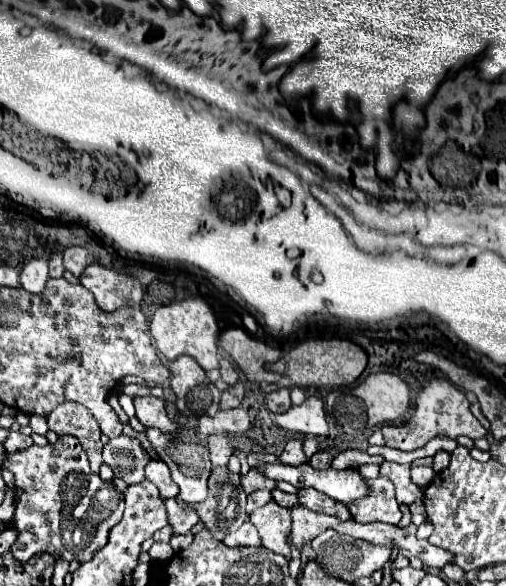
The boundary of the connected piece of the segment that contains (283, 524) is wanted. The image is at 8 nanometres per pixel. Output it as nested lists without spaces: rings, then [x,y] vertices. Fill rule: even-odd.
[[[270,500],[266,506],[258,508],[250,516],[250,522],[258,528],[264,548],[268,548],[276,554],[282,554],[284,558],[288,556],[292,560],[290,546],[288,546],[288,538],[292,534],[292,518],[290,518],[288,508]]]

